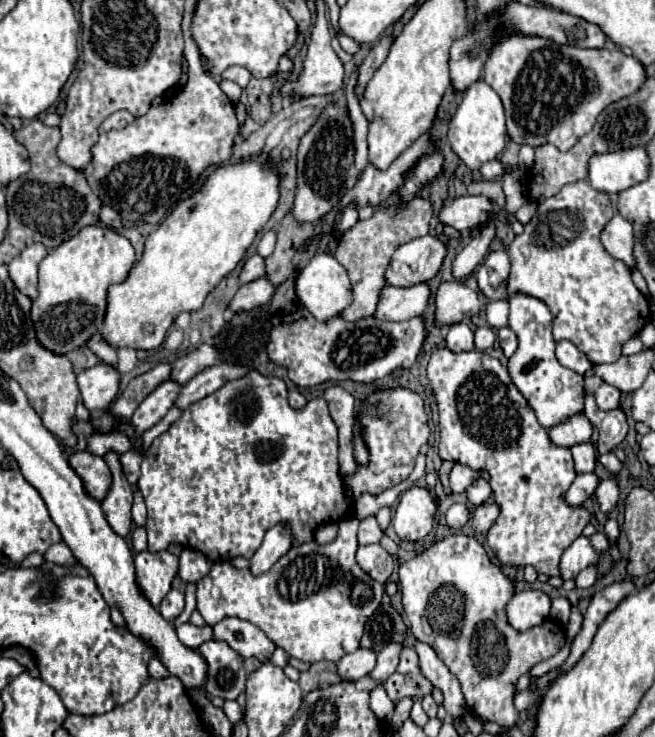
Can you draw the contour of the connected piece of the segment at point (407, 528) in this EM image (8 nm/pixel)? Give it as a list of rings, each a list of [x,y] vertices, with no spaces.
[[[412,486],[410,490],[402,492],[400,504],[394,512],[394,530],[400,540],[422,540],[434,526],[436,504],[426,488]]]

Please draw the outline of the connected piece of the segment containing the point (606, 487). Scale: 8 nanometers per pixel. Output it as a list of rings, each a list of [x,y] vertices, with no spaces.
[[[608,478],[604,482],[598,484],[596,492],[594,492],[598,504],[600,504],[600,510],[604,514],[610,514],[618,502],[618,484],[614,482],[614,478]]]

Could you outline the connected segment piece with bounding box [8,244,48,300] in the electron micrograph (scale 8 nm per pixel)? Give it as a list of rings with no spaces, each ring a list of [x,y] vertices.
[[[32,244],[22,250],[12,264],[8,264],[8,276],[12,284],[32,300],[38,296],[38,264],[46,254],[48,248],[44,244]]]

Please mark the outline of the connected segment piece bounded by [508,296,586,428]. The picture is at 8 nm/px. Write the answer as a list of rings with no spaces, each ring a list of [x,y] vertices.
[[[510,296],[510,322],[508,326],[518,336],[518,348],[508,360],[508,374],[520,394],[528,400],[534,410],[540,426],[552,428],[566,418],[580,414],[584,410],[584,378],[570,368],[564,368],[554,356],[554,338],[552,338],[552,314],[532,296]]]

